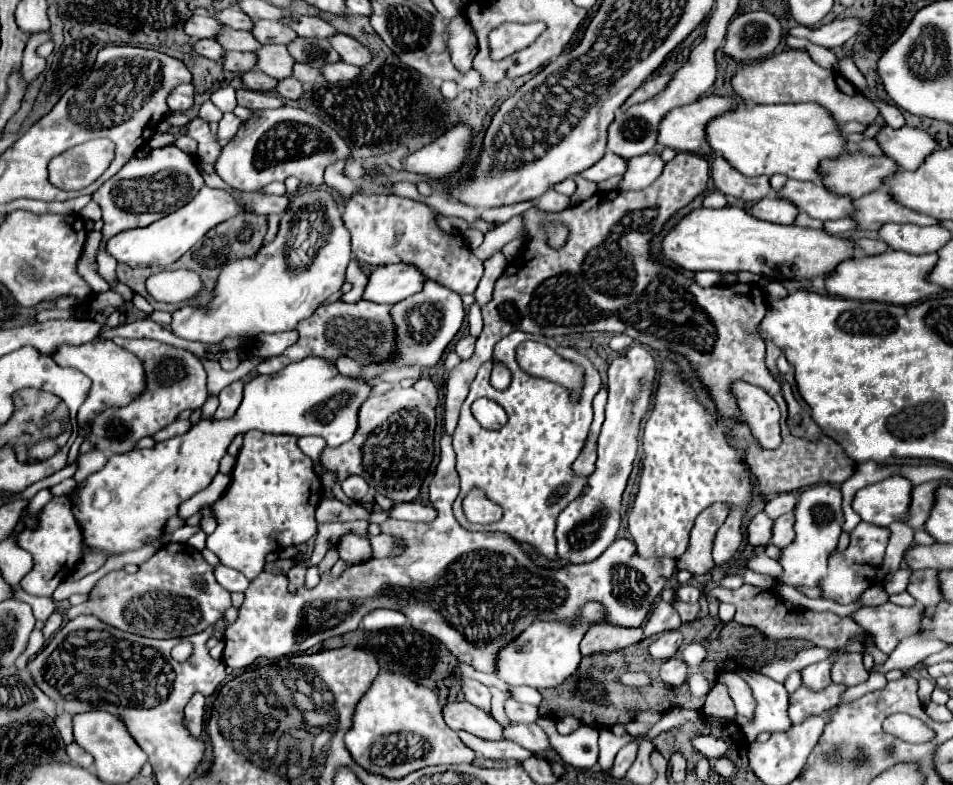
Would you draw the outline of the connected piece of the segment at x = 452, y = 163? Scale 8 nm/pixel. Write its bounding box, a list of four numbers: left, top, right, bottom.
[405,122,473,180]

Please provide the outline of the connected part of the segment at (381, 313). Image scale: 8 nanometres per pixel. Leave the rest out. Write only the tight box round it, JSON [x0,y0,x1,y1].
[257,300,395,376]

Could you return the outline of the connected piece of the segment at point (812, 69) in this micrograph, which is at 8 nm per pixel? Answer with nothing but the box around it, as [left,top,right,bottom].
[731,50,877,126]

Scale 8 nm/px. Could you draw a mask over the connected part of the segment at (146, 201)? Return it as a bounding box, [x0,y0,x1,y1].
[93,146,203,284]

